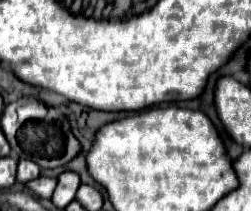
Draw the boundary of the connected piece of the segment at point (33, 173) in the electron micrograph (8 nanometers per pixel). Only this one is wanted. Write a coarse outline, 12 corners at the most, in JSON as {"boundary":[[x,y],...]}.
{"boundary":[[30,159],[18,161],[16,179],[32,181],[40,175],[40,167]]}

